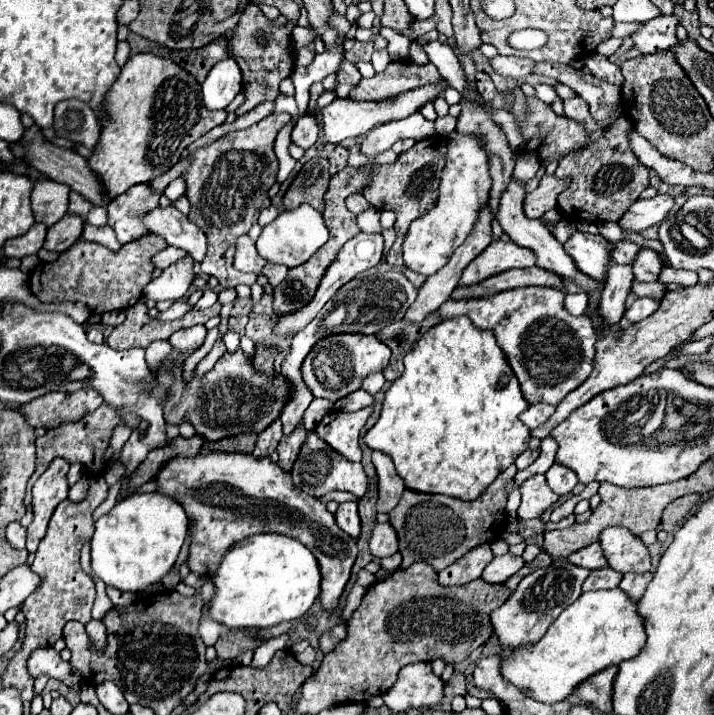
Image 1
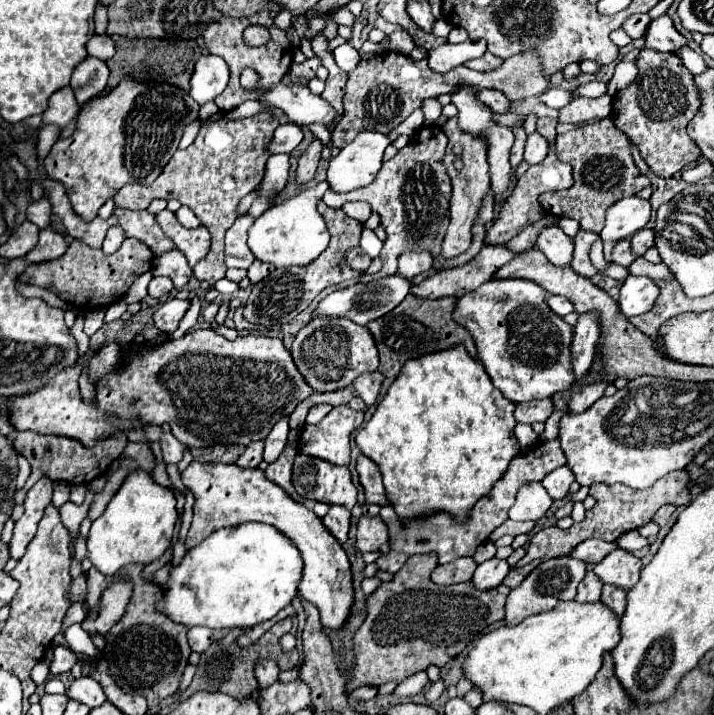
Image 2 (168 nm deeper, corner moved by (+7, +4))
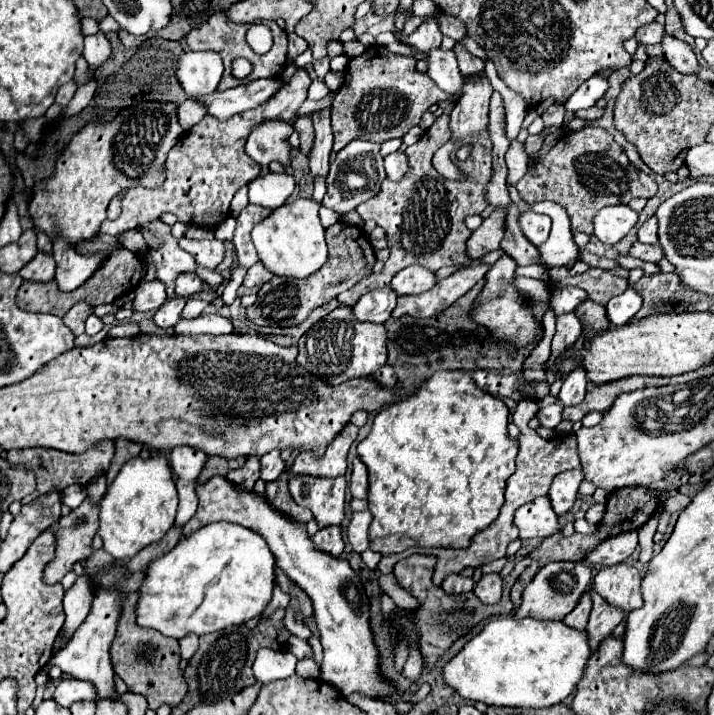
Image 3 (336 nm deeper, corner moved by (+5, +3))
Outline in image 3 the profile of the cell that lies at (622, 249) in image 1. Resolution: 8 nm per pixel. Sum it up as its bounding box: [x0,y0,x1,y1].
[629,243,663,263]

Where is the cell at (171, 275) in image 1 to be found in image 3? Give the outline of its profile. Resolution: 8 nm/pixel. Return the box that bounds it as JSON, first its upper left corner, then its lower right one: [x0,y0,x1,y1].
[133,281,165,311]

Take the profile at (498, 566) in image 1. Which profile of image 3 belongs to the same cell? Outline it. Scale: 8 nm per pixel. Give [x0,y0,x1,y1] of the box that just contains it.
[473,573,501,605]

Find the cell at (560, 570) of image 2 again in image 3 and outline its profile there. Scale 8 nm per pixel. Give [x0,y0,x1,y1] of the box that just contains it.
[515,561,591,621]

